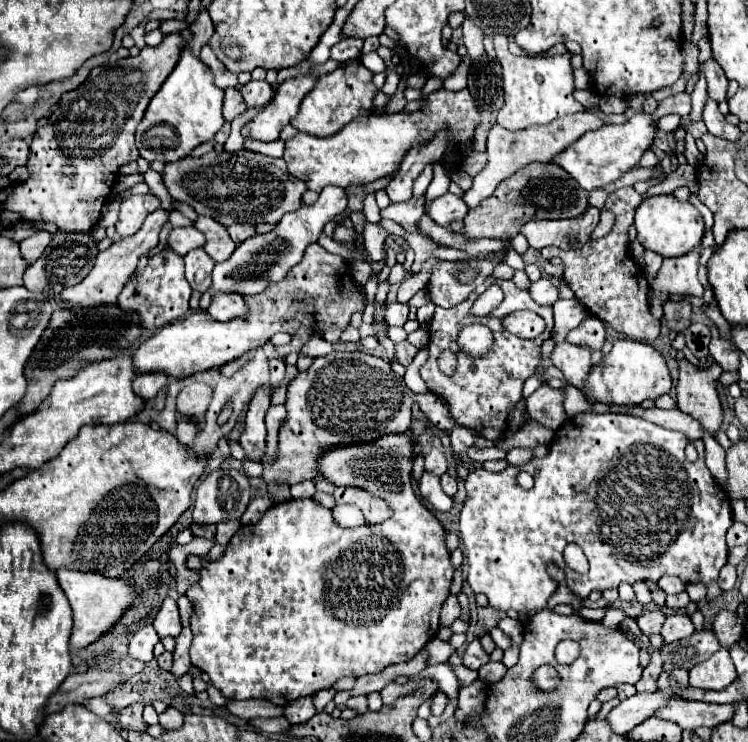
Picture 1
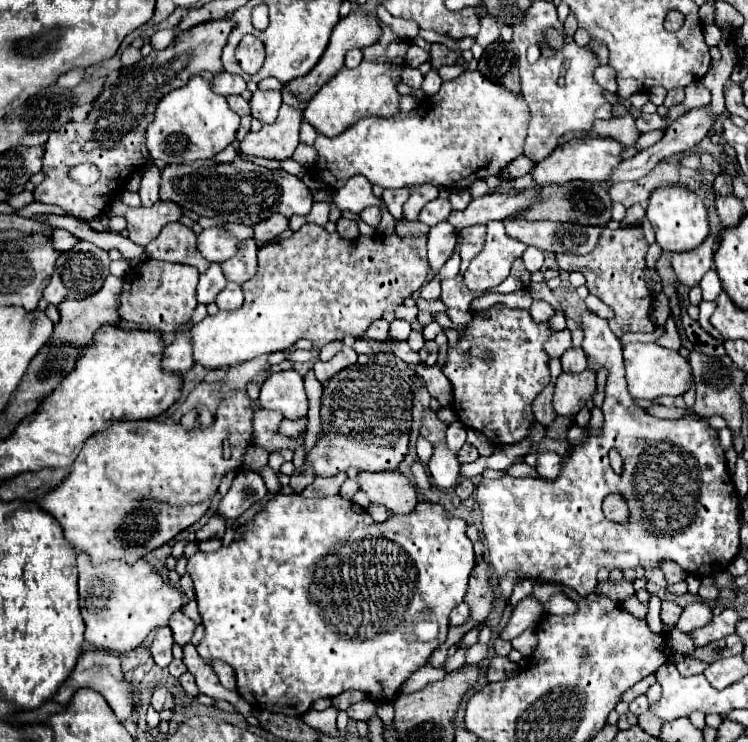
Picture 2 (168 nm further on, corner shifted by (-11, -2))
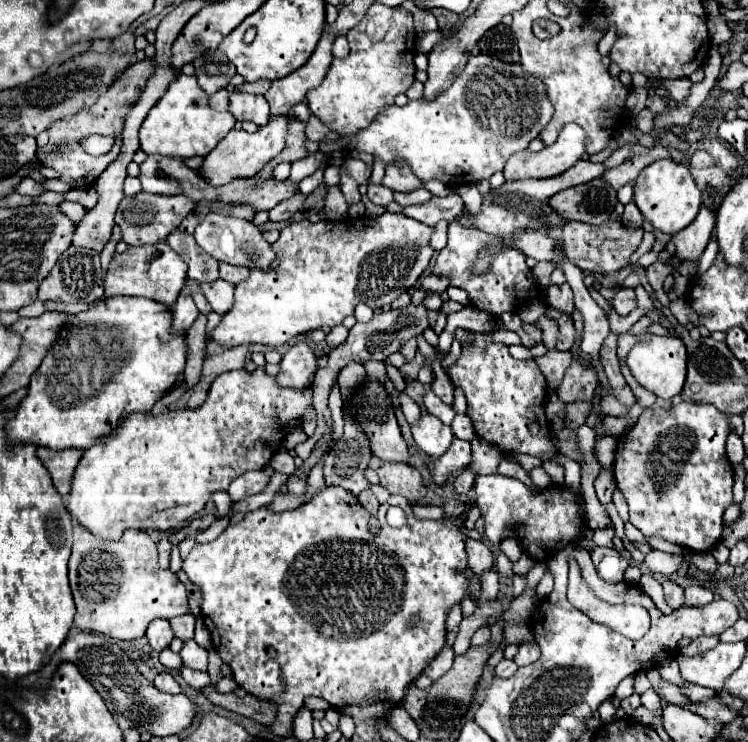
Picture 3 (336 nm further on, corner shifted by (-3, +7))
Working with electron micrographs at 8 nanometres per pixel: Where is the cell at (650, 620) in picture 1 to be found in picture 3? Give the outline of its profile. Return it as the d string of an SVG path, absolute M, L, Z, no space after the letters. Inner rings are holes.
M662 579L660 583L662 583L662 587L664 587L664 595L666 595L668 605L670 605L672 609L678 609L678 607L684 603L684 589L682 589L678 583L674 583L672 579Z

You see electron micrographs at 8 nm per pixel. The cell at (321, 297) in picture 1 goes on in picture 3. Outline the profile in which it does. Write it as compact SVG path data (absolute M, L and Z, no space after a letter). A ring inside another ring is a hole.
M384 213L380 217L358 217L350 219L350 223L338 221L320 221L310 223L308 219L292 223L282 229L280 239L272 245L278 253L276 265L272 265L270 273L260 273L260 269L252 269L248 281L236 285L234 307L222 317L220 325L212 331L210 339L218 345L250 345L260 343L268 347L286 345L290 339L320 327L336 327L344 321L344 317L354 315L354 307L368 297L368 305L372 309L380 309L382 305L390 305L404 291L414 287L418 277L428 267L434 249L430 247L430 235L434 227L428 227L416 219L408 219L400 213Z

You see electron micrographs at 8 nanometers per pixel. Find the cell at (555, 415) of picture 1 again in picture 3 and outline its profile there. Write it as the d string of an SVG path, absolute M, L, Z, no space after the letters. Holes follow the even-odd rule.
M572 361L568 367L562 385L558 387L558 397L564 403L574 403L574 401L590 401L594 395L594 389L598 387L598 373L596 369L586 369L578 361Z

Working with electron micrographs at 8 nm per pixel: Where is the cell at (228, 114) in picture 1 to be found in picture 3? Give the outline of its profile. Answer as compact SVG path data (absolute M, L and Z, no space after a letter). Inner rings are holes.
M220 89L218 93L210 95L210 107L216 111L226 111L228 109L228 91Z

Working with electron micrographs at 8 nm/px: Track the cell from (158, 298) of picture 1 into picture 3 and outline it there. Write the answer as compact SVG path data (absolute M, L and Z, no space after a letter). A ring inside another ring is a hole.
M156 243L156 245L144 245L144 247L128 247L126 253L118 255L114 253L110 267L106 271L106 297L116 295L136 295L136 297L148 297L158 303L164 303L172 307L176 303L176 297L186 281L186 263L182 257L170 249L168 243Z

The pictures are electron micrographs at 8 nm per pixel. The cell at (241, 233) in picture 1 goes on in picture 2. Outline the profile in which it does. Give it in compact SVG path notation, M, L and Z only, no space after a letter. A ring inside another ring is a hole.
M276 214L254 226L254 240L260 244L266 244L266 242L274 240L278 234L282 234L286 228L288 228L288 220L284 216Z

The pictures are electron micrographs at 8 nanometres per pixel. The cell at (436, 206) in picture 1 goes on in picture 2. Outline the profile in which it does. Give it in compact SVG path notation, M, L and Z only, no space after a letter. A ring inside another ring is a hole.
M436 198L424 206L424 210L420 212L420 222L428 224L428 226L436 226L438 222L446 220L452 214L452 210L454 208L448 198Z

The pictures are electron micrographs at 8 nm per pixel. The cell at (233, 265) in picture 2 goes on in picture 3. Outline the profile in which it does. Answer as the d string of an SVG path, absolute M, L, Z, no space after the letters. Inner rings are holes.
M220 263L220 277L232 285L238 285L240 281L246 281L248 279L248 269L236 269L228 263Z

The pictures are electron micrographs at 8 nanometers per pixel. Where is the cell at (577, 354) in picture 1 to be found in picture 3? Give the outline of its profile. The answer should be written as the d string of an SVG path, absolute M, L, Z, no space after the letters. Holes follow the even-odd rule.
M554 349L554 351L548 351L542 357L536 357L534 361L540 367L540 371L544 373L546 383L548 383L548 389L556 391L562 382L562 377L564 377L568 365L572 363L572 355L568 351L564 353L564 351L556 351Z

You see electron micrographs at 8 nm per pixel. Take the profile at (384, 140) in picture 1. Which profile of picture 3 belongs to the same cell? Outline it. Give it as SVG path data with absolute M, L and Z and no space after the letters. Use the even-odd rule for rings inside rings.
M488 55L470 57L464 71L458 75L454 85L446 89L434 101L410 101L404 107L388 107L380 117L356 135L350 135L354 141L350 149L366 151L370 155L378 155L386 165L396 161L408 161L412 171L422 179L440 179L448 185L468 185L480 179L488 179L496 171L504 169L504 161L528 147L532 139L540 135L540 131L548 125L554 115L554 107L546 95L546 85L530 75L520 63L500 61Z

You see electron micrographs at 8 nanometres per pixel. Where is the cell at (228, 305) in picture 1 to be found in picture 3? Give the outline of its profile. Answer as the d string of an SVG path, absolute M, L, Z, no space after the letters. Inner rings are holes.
M212 281L212 283L200 283L200 289L204 293L204 297L210 301L212 309L218 315L224 315L232 309L234 303L234 287L228 285L228 281Z

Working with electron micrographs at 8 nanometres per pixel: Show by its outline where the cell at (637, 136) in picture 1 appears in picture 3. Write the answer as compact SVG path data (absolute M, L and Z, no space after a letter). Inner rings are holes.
M566 125L554 145L544 147L538 153L530 149L514 153L506 161L504 177L506 181L558 177L580 161L584 153L584 131L578 125Z

